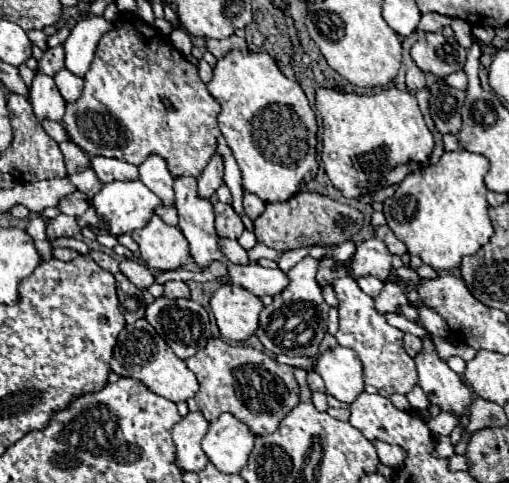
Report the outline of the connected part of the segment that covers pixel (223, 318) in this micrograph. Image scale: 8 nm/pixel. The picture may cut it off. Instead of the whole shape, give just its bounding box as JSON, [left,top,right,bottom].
[210,284,262,342]

